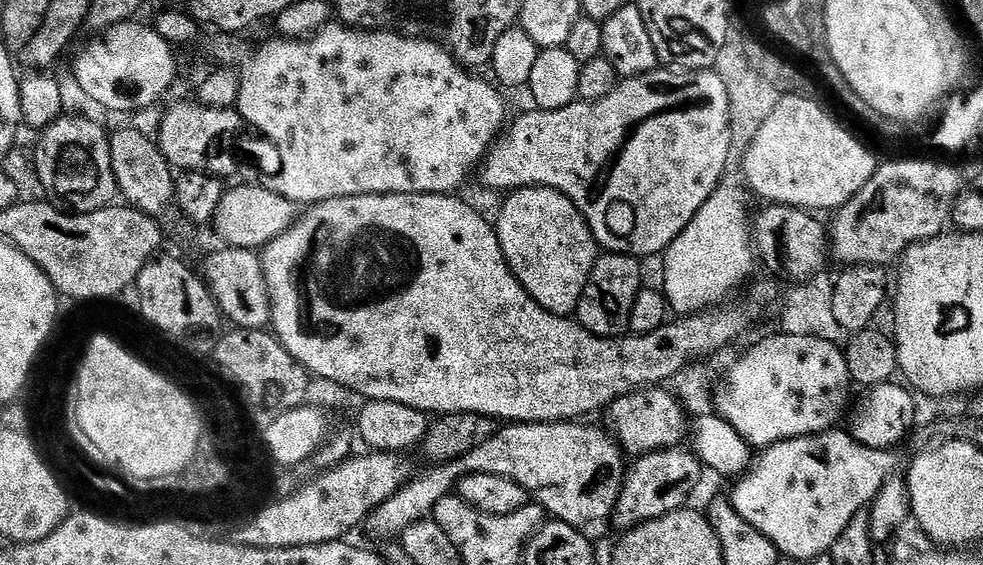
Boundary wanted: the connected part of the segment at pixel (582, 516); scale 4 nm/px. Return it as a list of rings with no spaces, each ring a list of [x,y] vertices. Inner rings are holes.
[[[584,422],[509,423],[501,427],[504,428],[501,432],[486,437],[477,448],[476,445],[469,447],[468,453],[462,458],[463,471],[505,476],[524,489],[531,499],[533,496],[549,512],[549,517],[564,520],[568,524],[585,526],[591,520],[604,520],[607,516],[609,519],[613,515],[616,497],[620,494],[624,479],[625,457],[620,445],[603,427],[591,428],[588,424],[580,423]]]

